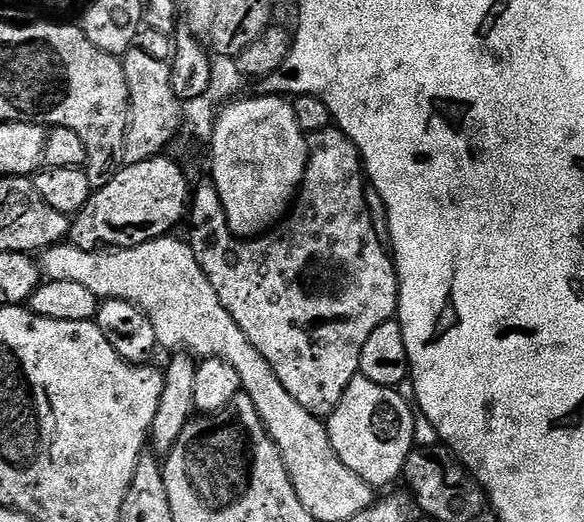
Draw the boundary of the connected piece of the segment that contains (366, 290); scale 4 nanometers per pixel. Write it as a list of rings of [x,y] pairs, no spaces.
[[[336,128],[327,130],[317,130],[308,135],[307,143],[309,145],[309,159],[305,169],[305,179],[301,181],[299,193],[287,215],[287,217],[272,232],[264,236],[258,236],[252,240],[238,238],[237,235],[229,231],[227,216],[223,212],[223,204],[219,200],[219,192],[214,188],[212,181],[205,180],[201,187],[194,189],[191,194],[191,205],[187,210],[187,222],[193,225],[193,231],[187,235],[187,241],[193,247],[195,260],[199,260],[199,268],[211,280],[211,288],[219,296],[223,308],[231,312],[235,324],[243,328],[247,340],[259,348],[263,360],[271,364],[275,376],[279,376],[279,384],[303,404],[311,413],[318,416],[328,416],[335,412],[339,400],[343,400],[343,392],[347,392],[347,384],[351,384],[353,378],[358,377],[361,368],[361,357],[363,356],[363,344],[367,344],[367,339],[379,324],[390,321],[397,312],[397,268],[393,264],[390,251],[381,247],[381,238],[377,235],[377,230],[373,227],[373,218],[371,208],[365,199],[365,188],[367,185],[366,175],[363,173],[363,163],[361,153],[355,148],[355,144]]]

